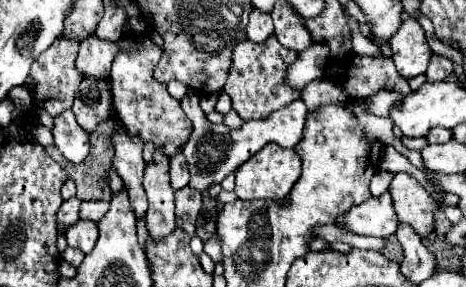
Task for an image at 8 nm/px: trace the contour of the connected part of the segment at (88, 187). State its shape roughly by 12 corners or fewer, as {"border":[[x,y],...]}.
{"border":[[114,122],[90,134],[90,154],[68,162],[54,146],[46,152],[76,184],[80,200],[110,200]]}

